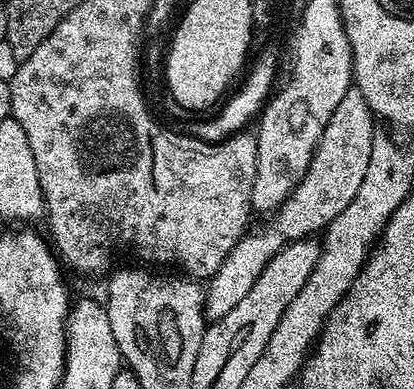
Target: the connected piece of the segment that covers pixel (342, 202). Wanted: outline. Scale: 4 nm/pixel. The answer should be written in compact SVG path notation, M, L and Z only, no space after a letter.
M350 87L347 95L339 99L339 107L335 107L335 115L331 115L315 147L303 180L293 188L291 196L280 207L262 220L265 221L262 225L254 224L241 236L227 259L223 259L223 267L219 267L219 271L208 278L204 286L205 315L210 322L227 315L227 311L232 311L247 296L247 291L255 287L255 279L263 275L263 267L271 263L281 248L293 241L303 241L320 234L329 226L331 219L335 219L335 215L339 215L339 211L343 211L351 199L355 199L371 159L375 132L373 124L375 118L369 110L367 99L363 99L363 91Z

